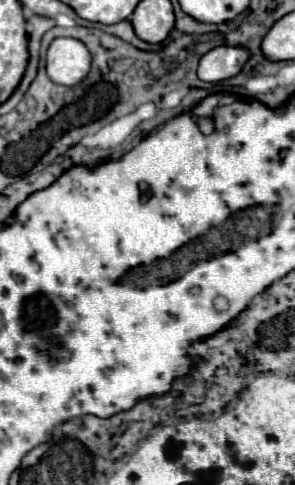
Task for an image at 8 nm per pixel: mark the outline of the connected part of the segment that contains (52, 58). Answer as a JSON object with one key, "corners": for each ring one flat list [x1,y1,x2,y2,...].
{"corners":[[54,38,46,52,46,74,54,84,74,86,90,70,90,52,76,38]]}

